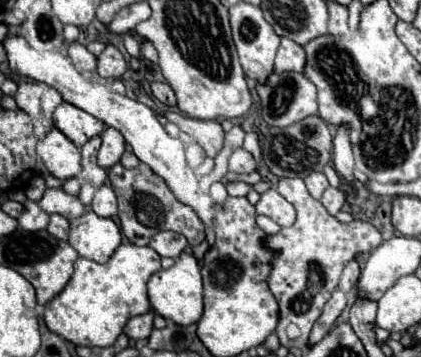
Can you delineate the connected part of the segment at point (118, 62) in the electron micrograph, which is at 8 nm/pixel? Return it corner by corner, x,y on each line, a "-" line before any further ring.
107,44
107,48
97,58
97,74
113,80
113,78
121,78
125,70
127,70
127,62
123,54
113,44

